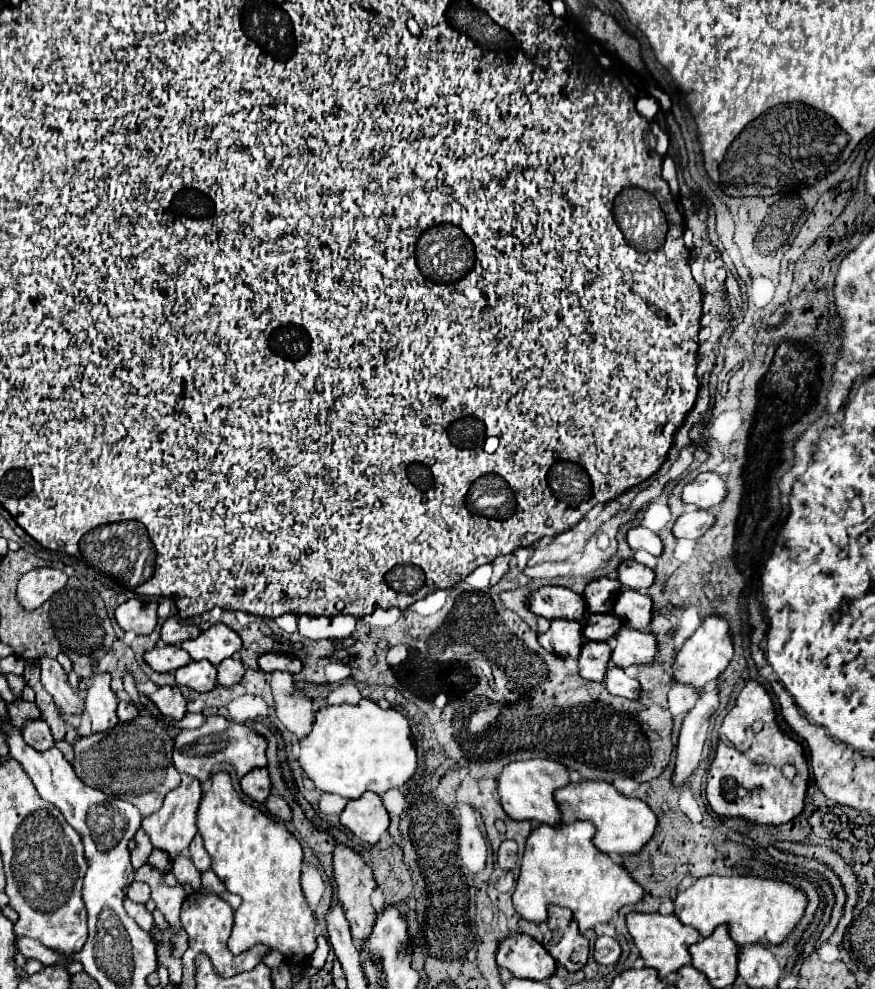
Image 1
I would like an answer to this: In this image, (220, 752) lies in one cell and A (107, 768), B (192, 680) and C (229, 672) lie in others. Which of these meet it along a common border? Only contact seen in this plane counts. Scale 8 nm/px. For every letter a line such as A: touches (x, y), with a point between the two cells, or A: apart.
A: touches (172, 758)
B: apart
C: apart

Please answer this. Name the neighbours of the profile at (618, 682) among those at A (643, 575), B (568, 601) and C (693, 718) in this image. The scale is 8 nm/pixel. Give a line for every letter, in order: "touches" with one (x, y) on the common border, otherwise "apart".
A: apart
B: apart
C: apart

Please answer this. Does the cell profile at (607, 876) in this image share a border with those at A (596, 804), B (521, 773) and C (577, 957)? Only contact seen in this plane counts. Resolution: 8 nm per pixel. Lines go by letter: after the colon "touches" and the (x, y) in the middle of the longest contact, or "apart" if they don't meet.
A: touches (593, 833)
B: touches (551, 824)
C: touches (572, 915)

